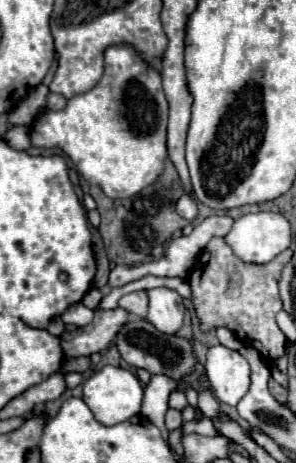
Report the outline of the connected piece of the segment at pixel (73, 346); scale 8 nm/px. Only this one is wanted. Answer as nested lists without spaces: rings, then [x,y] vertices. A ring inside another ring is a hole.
[[[123,308],[95,310],[91,324],[73,332],[61,334],[61,346],[65,356],[89,356],[107,350],[119,328],[127,322],[129,312]]]

